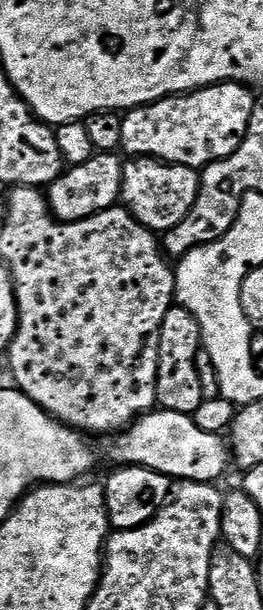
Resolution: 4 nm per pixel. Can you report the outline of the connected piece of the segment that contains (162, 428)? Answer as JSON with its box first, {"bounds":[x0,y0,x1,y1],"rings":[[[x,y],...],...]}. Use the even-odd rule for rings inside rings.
{"bounds":[108,409,230,484],"rings":[[[153,409],[111,440],[113,443],[108,447],[108,455],[116,465],[149,467],[173,481],[215,484],[228,463],[230,467],[230,447],[222,440],[220,435],[198,429],[191,415]]]}

